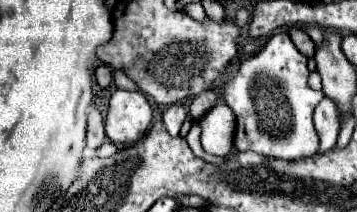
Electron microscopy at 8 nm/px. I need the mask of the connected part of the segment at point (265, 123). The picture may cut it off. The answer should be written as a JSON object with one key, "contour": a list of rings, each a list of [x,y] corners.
{"contour":[[[287,32],[273,34],[267,44],[251,58],[247,58],[237,76],[223,86],[221,98],[225,104],[235,112],[237,116],[237,132],[235,132],[235,148],[239,152],[253,150],[263,156],[279,158],[279,160],[299,160],[305,156],[317,154],[319,148],[319,136],[313,126],[313,110],[323,100],[321,92],[315,92],[307,86],[309,70],[307,70],[307,58],[295,48]]]}

